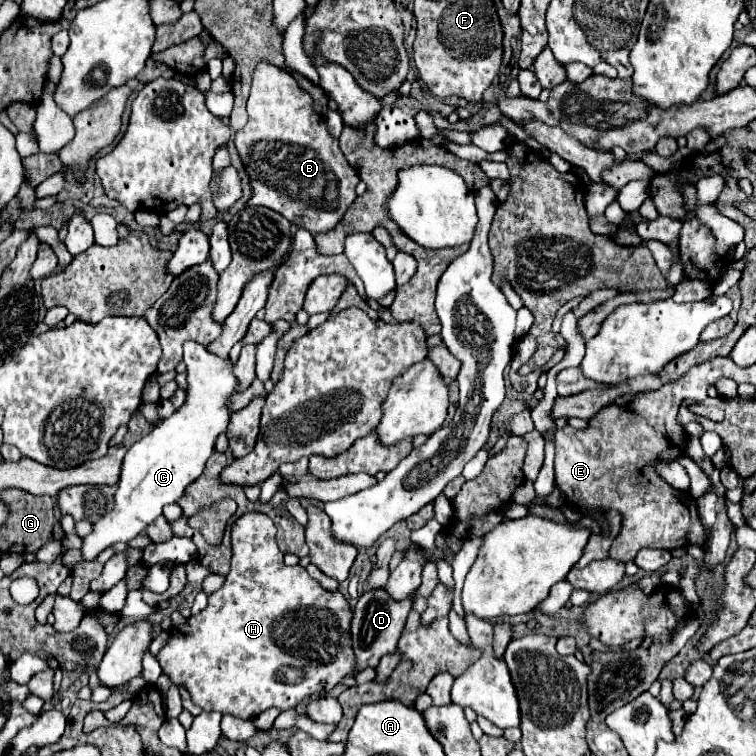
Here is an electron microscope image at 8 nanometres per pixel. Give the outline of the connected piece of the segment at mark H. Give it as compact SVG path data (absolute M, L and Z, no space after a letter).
M246 513L244 517L236 519L234 529L232 529L232 569L226 575L224 585L208 595L208 605L204 611L200 611L198 615L192 615L186 619L186 623L182 625L174 625L170 629L170 639L166 641L166 645L158 651L156 659L162 667L162 673L170 677L170 681L178 687L184 687L190 693L190 699L202 707L204 711L220 711L220 713L228 713L234 715L238 719L246 719L252 721L256 719L262 711L266 711L268 707L278 707L278 709L292 709L296 707L300 701L304 701L310 695L324 695L326 691L330 691L340 679L344 679L346 675L352 673L354 669L354 653L350 647L350 619L352 619L352 611L348 609L348 601L342 597L340 591L324 591L320 587L320 583L316 579L312 579L304 567L296 565L296 567L286 567L282 561L282 553L278 551L276 539L274 539L276 531L274 531L274 523L270 523L270 517L264 513Z

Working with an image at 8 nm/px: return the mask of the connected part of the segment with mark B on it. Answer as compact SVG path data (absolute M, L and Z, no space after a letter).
M260 61L254 69L246 111L250 119L246 127L236 133L234 143L250 175L250 185L254 195L248 201L248 205L268 207L286 217L288 221L298 223L298 227L308 229L312 235L334 229L334 223L342 219L346 207L350 207L350 203L356 199L356 185L360 177L356 169L348 165L344 153L338 147L338 139L330 137L330 133L326 131L326 125L320 119L322 115L314 115L312 99L306 95L306 91L298 87L292 75L288 75L286 71L278 69L268 61L264 63Z

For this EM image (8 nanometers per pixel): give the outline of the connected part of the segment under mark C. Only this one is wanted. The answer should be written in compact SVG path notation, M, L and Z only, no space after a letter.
M196 341L184 343L184 363L188 367L186 403L160 425L156 425L146 437L136 441L122 463L122 475L116 491L114 511L106 513L92 525L92 533L82 537L82 559L94 561L106 547L114 543L128 543L142 533L158 515L162 507L176 503L184 489L202 475L204 465L214 451L216 437L226 431L230 411L226 407L228 395L236 389L236 377L232 373L232 361L222 361L210 355L204 345Z

